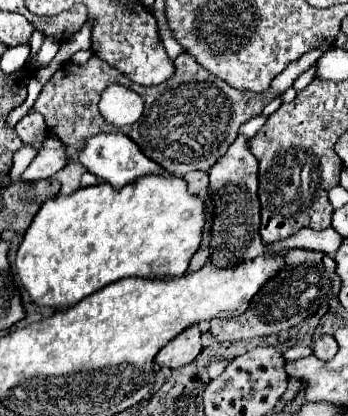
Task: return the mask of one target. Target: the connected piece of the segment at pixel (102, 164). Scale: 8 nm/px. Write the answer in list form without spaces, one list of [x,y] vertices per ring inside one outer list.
[[[114,132],[114,134],[98,134],[94,138],[90,138],[86,142],[86,148],[80,152],[78,160],[82,162],[82,166],[86,166],[92,174],[96,174],[98,178],[106,180],[108,184],[112,184],[114,188],[122,188],[142,176],[148,174],[164,174],[164,170],[150,158],[146,158],[142,154],[142,150],[138,150],[138,144],[132,142],[126,134],[122,132]]]

